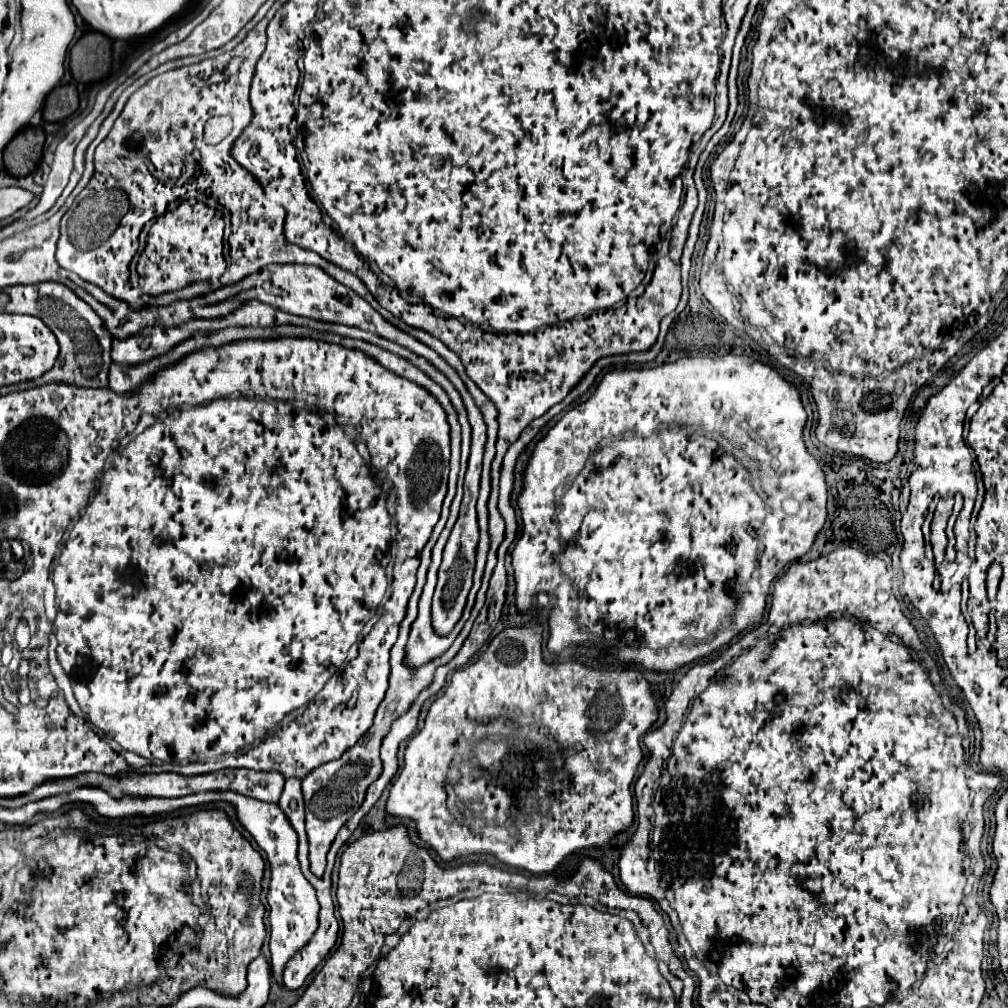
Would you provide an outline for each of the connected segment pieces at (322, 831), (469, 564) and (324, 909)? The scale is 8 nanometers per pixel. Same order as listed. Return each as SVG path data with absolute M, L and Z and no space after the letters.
M336 813L336 817L328 817L328 821L306 821L306 833L310 841L310 869L316 877L322 877L326 867L326 853L340 831L340 827L354 813Z
M470 449L470 459L468 459L468 471L464 479L464 499L460 507L458 521L450 533L450 539L444 547L444 559L438 571L438 585L434 591L434 601L432 601L432 627L434 633L440 637L450 635L458 619L462 617L462 609L466 605L468 591L472 587L472 571L474 571L474 551L476 545L468 545L468 537L478 537L478 525L476 525L476 499L478 499L478 485L480 485L480 471L482 471L482 449Z
M318 897L318 901L320 901L318 933L296 957L292 957L292 961L288 961L284 969L284 985L290 991L296 991L304 985L306 977L330 953L338 937L338 921L334 917L334 905L324 905L324 897Z

